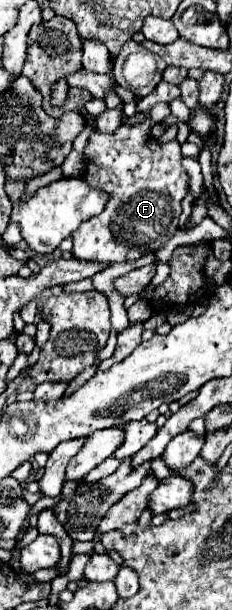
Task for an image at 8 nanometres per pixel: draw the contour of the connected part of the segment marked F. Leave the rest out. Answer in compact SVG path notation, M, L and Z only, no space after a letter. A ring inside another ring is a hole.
M157 103L153 109L145 111L147 119L137 125L121 125L111 135L95 131L89 137L89 143L85 147L85 179L91 183L91 187L101 187L111 195L105 211L97 215L95 219L89 219L87 223L81 223L79 231L73 231L73 257L77 259L99 259L101 263L113 265L121 261L133 261L139 259L143 253L159 251L169 237L177 231L179 215L181 215L181 201L187 195L189 189L189 175L181 165L181 145L179 141L159 143L155 137L151 137L151 131L147 125L155 125L171 115L171 109L167 103Z

